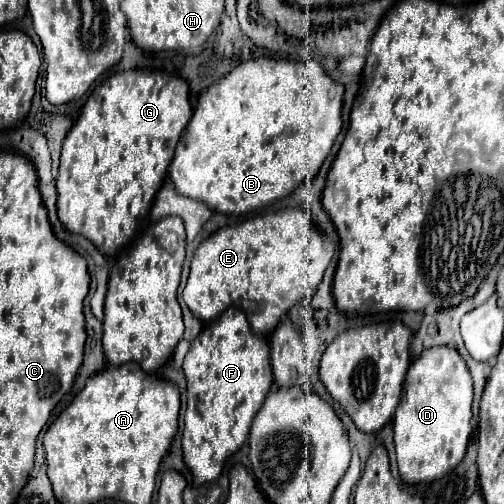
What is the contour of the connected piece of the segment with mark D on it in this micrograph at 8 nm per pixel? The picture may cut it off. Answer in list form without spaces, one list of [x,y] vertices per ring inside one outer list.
[[[426,348],[408,368],[402,400],[394,414],[398,470],[406,484],[434,482],[454,470],[472,434],[472,378],[456,348]]]

